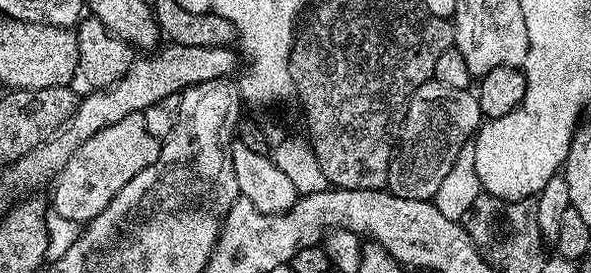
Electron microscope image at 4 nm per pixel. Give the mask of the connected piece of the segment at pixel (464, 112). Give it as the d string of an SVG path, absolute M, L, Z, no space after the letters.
M435 78L428 80L418 88L408 100L407 110L404 119L398 128L398 136L393 156L388 171L387 191L395 197L413 199L414 201L426 201L435 199L439 186L461 153L462 146L469 143L483 121L481 107L473 91L465 88L448 87Z

